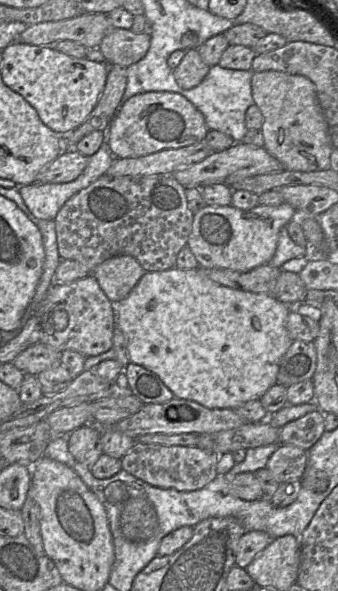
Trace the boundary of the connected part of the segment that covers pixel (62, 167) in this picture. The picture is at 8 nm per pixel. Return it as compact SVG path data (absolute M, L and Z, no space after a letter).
M74 148L65 149L39 174L35 183L67 183L77 179L88 165L88 157Z

